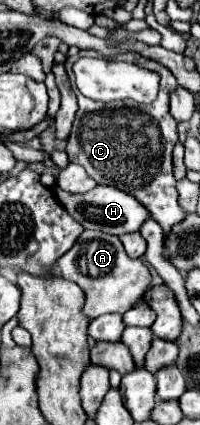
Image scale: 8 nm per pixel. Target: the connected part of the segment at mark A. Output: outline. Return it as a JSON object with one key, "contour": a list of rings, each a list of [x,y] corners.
{"contour":[[[83,231],[83,235],[75,241],[75,247],[57,259],[57,267],[65,279],[75,281],[83,289],[83,313],[89,319],[105,313],[125,313],[143,297],[143,291],[147,291],[151,283],[147,265],[141,259],[131,259],[125,253],[119,237],[101,231]]]}

